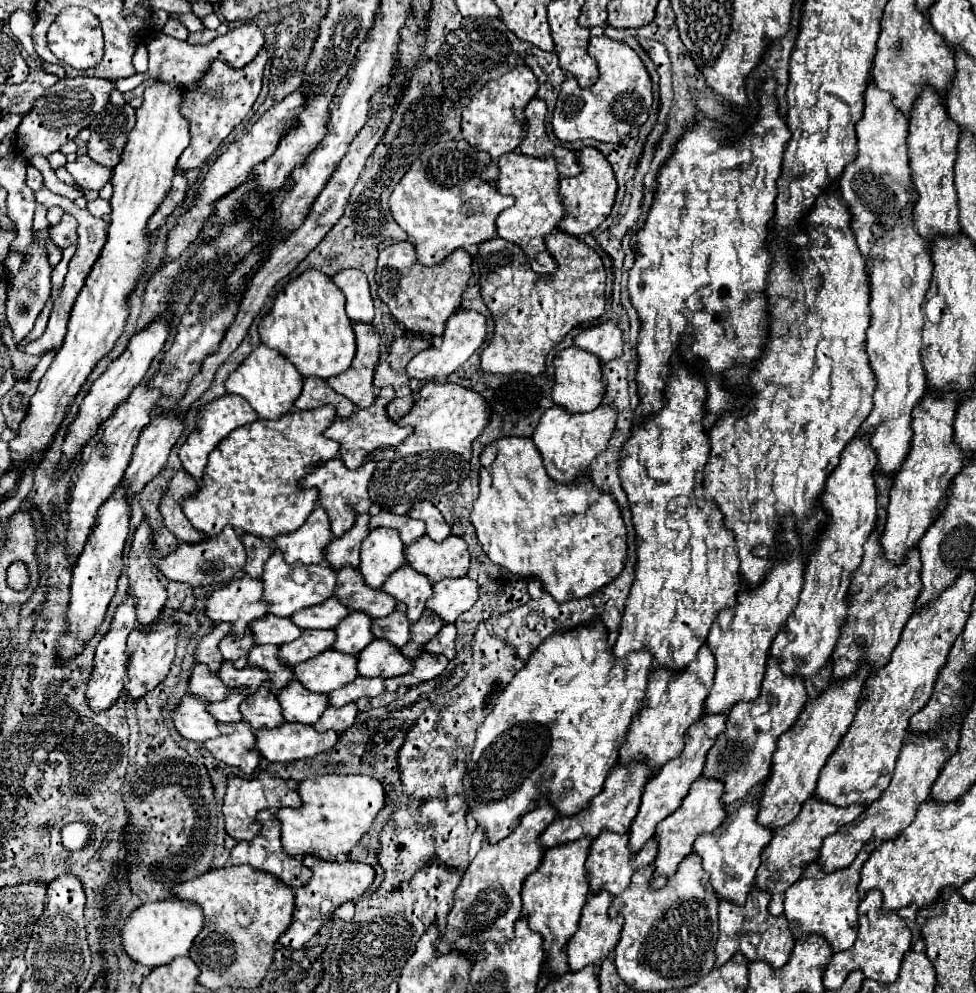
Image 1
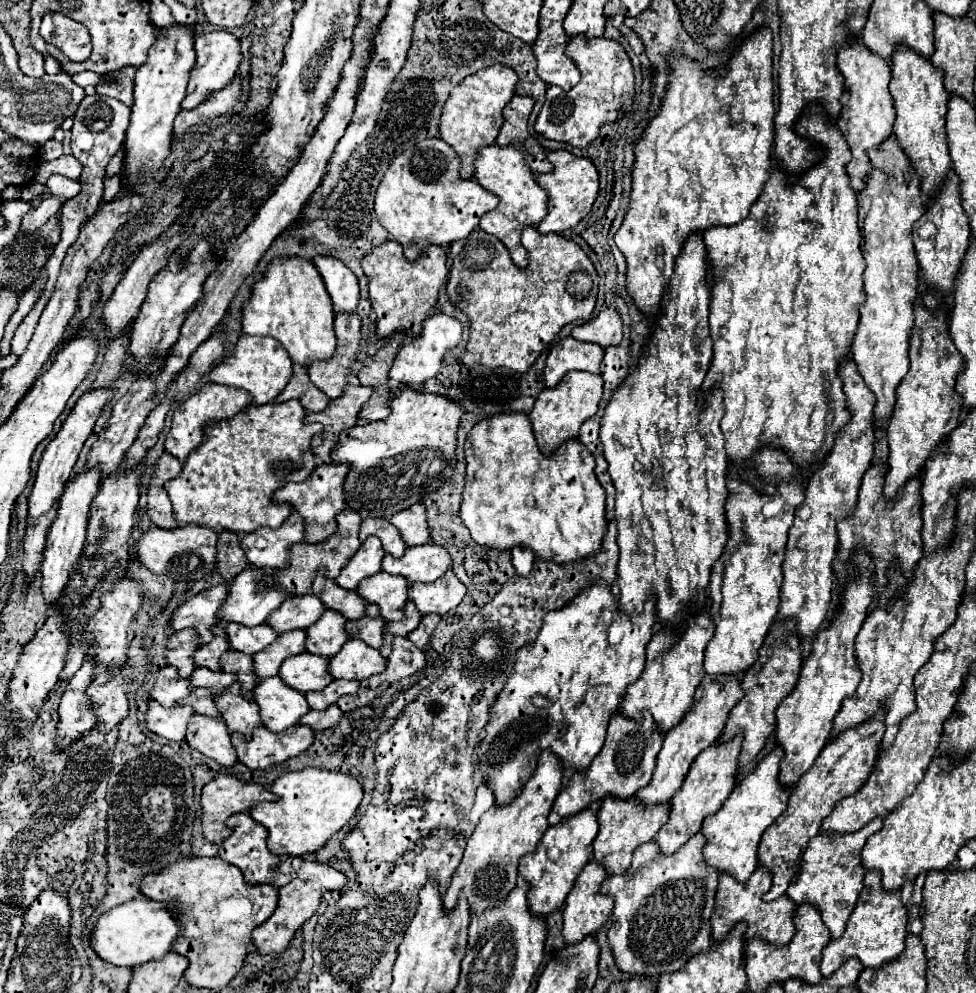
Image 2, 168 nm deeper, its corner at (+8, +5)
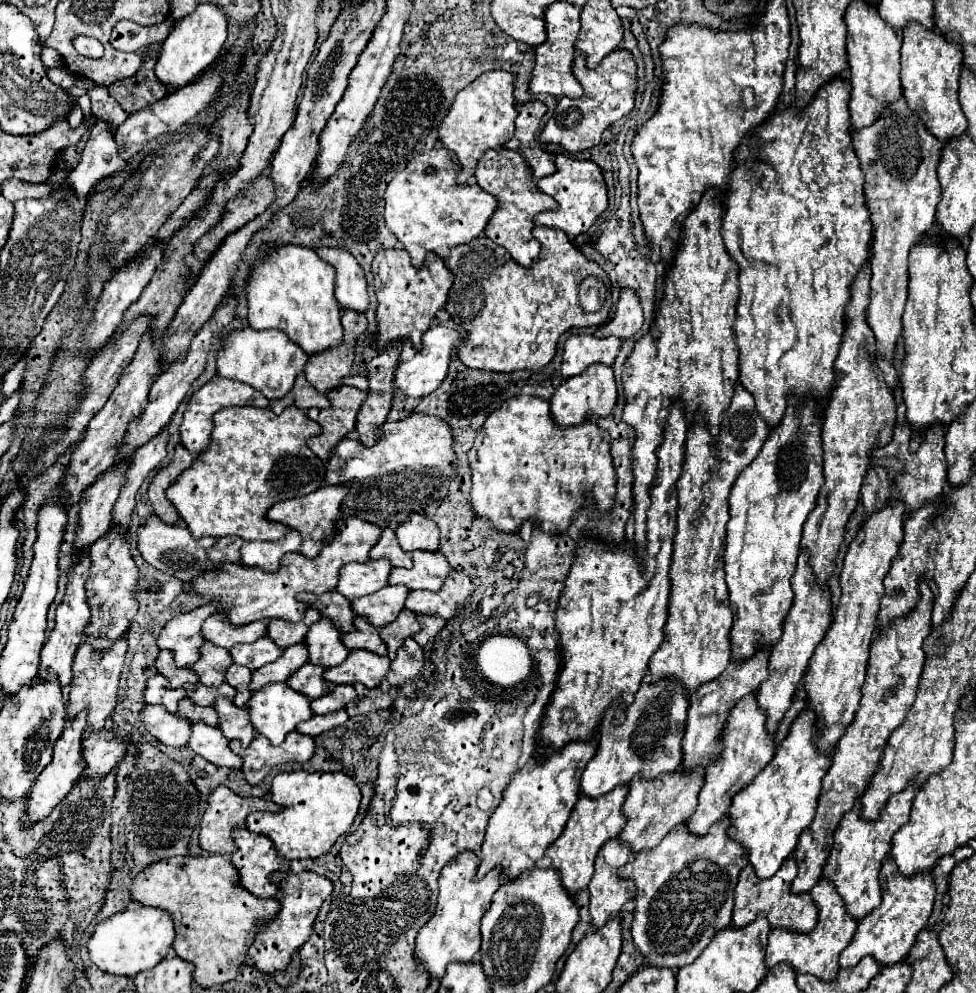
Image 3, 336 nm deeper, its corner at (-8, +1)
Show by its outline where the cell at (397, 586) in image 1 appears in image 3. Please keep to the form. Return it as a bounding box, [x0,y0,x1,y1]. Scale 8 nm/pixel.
[352,586,408,628]

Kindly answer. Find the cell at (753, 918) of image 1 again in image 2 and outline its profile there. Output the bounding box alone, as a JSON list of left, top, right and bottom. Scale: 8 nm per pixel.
[710,868,794,948]

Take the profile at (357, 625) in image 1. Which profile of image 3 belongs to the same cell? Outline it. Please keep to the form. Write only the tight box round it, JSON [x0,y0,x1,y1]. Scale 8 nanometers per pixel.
[304,618,350,668]

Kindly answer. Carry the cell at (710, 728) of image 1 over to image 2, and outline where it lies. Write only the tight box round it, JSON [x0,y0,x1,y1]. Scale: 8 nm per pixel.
[634,676,744,806]

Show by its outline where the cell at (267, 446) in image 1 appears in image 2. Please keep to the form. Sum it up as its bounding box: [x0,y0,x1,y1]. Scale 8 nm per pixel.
[166,400,322,532]

